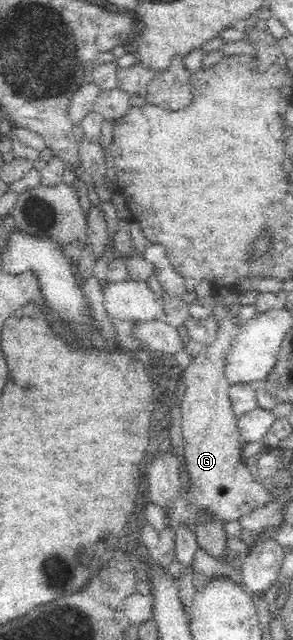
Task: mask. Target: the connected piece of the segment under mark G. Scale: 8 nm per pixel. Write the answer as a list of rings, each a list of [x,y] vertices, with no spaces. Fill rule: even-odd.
[[[236,300],[236,303],[227,306],[227,313],[217,323],[210,345],[204,344],[183,371],[184,393],[179,398],[179,431],[183,456],[181,473],[185,475],[185,482],[180,479],[177,492],[164,507],[166,528],[174,536],[183,527],[195,538],[196,531],[206,525],[240,521],[256,507],[264,507],[268,503],[265,491],[258,481],[254,481],[252,467],[244,457],[247,441],[240,432],[240,416],[234,412],[234,404],[228,394],[231,384],[224,376],[228,352],[242,324],[240,311],[240,301]]]

